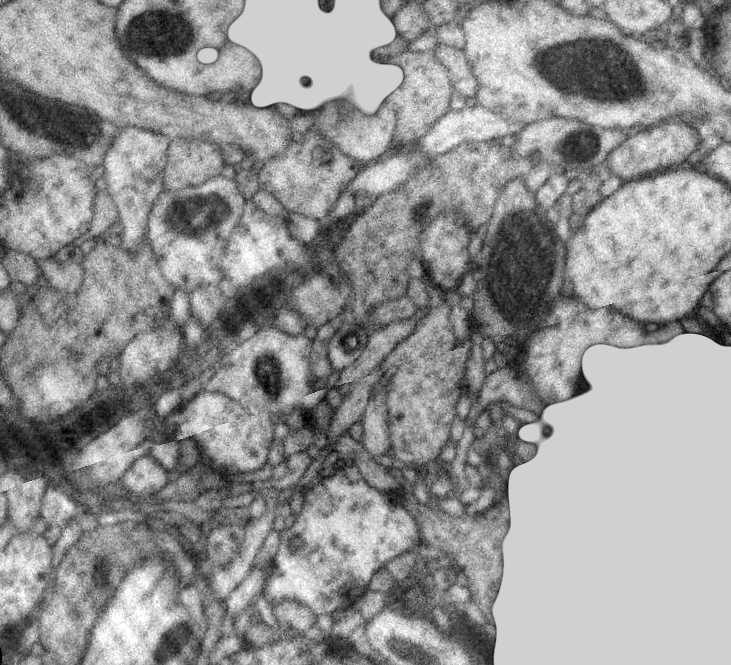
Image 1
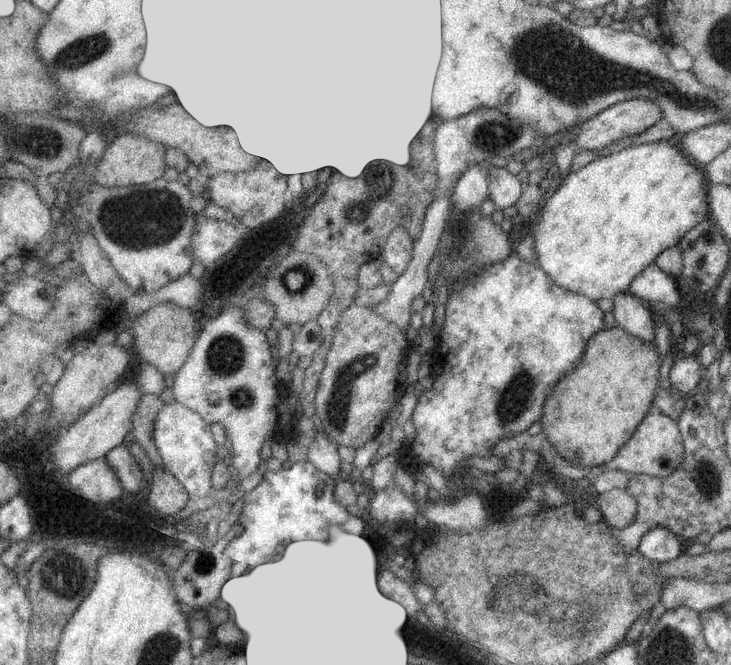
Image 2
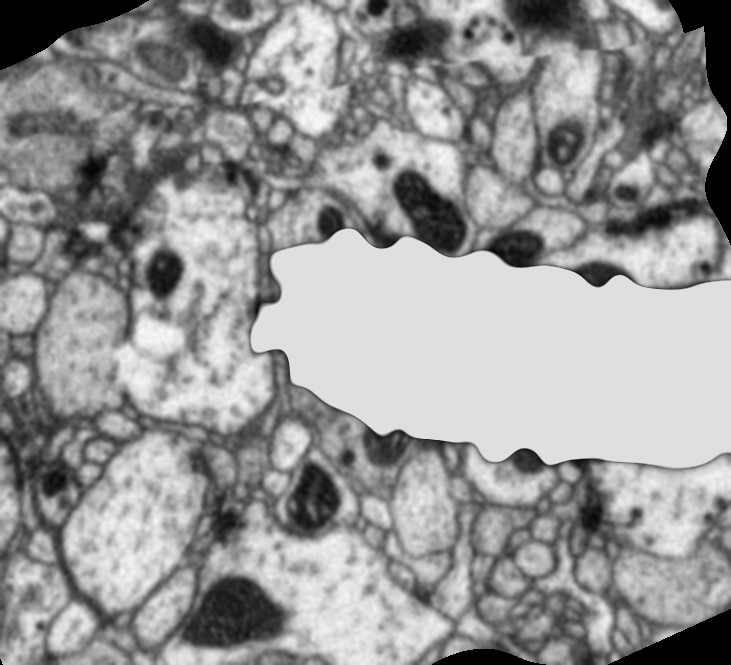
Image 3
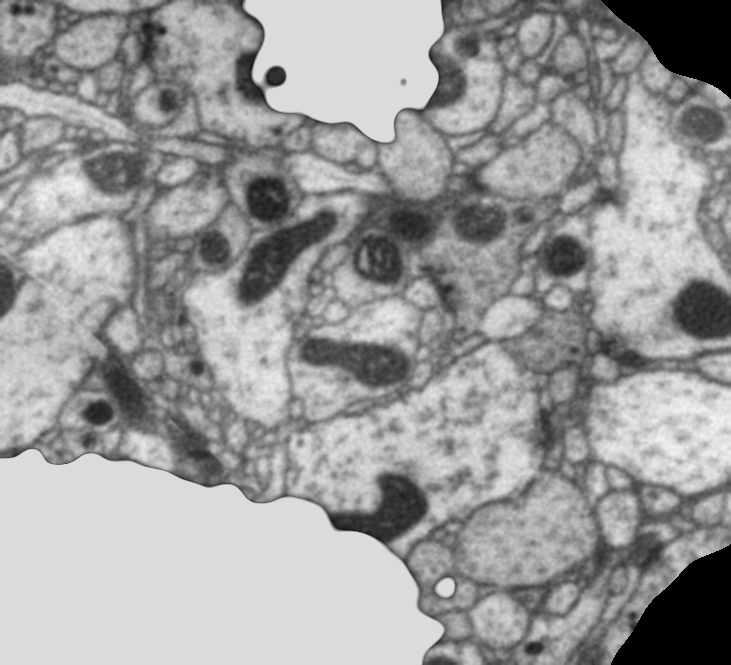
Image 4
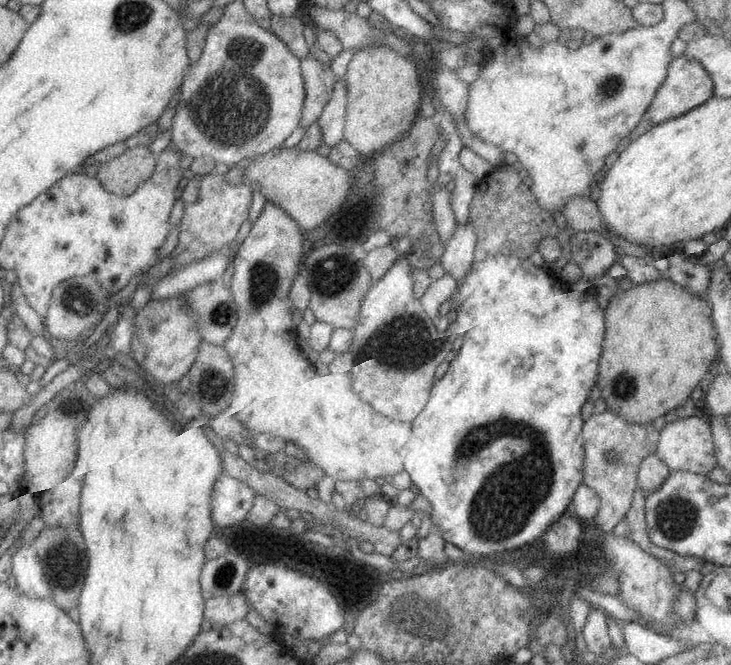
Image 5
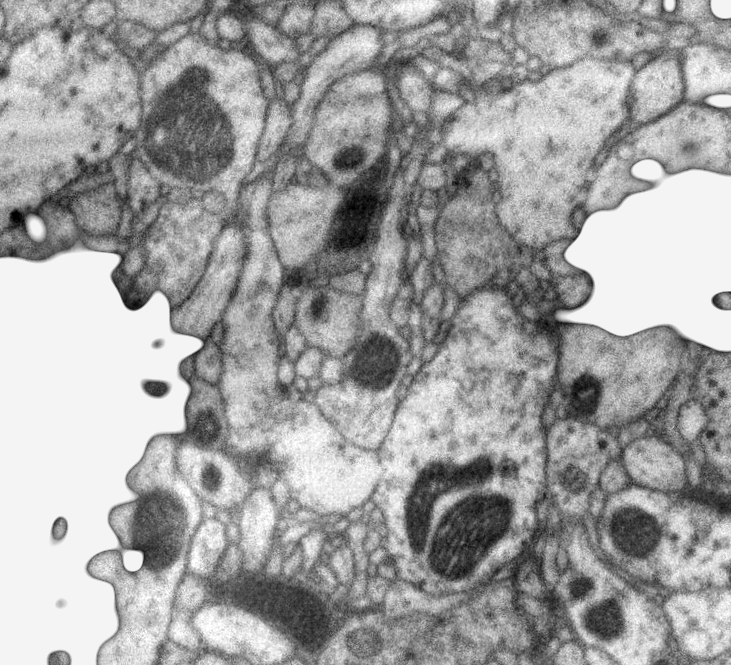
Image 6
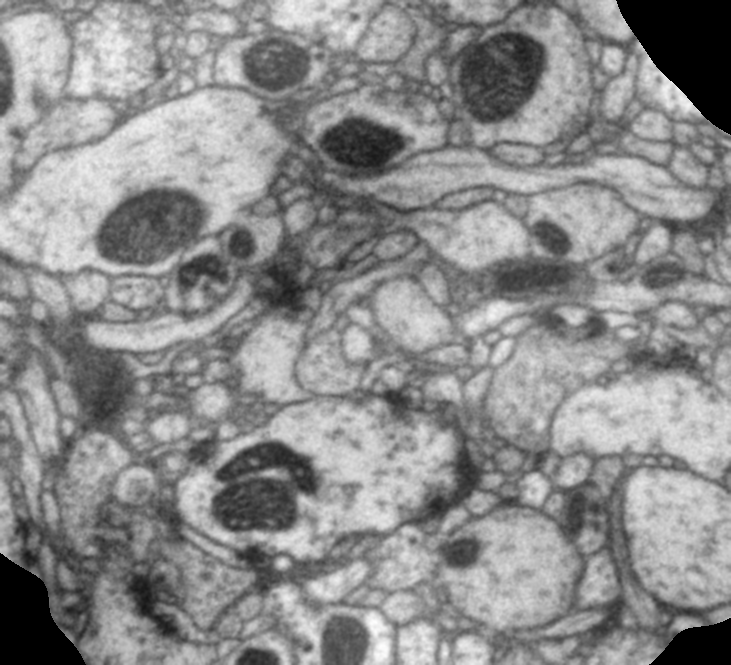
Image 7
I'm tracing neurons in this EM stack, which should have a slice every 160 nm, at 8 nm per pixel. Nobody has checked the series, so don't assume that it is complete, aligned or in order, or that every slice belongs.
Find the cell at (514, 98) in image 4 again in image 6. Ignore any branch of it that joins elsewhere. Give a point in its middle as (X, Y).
(278, 119)

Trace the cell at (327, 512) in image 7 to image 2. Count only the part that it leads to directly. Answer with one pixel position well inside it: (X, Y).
(508, 331)

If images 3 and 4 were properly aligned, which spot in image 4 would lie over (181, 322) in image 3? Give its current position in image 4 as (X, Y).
(449, 460)

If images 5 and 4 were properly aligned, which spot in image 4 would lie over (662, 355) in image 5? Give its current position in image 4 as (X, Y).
(547, 539)

